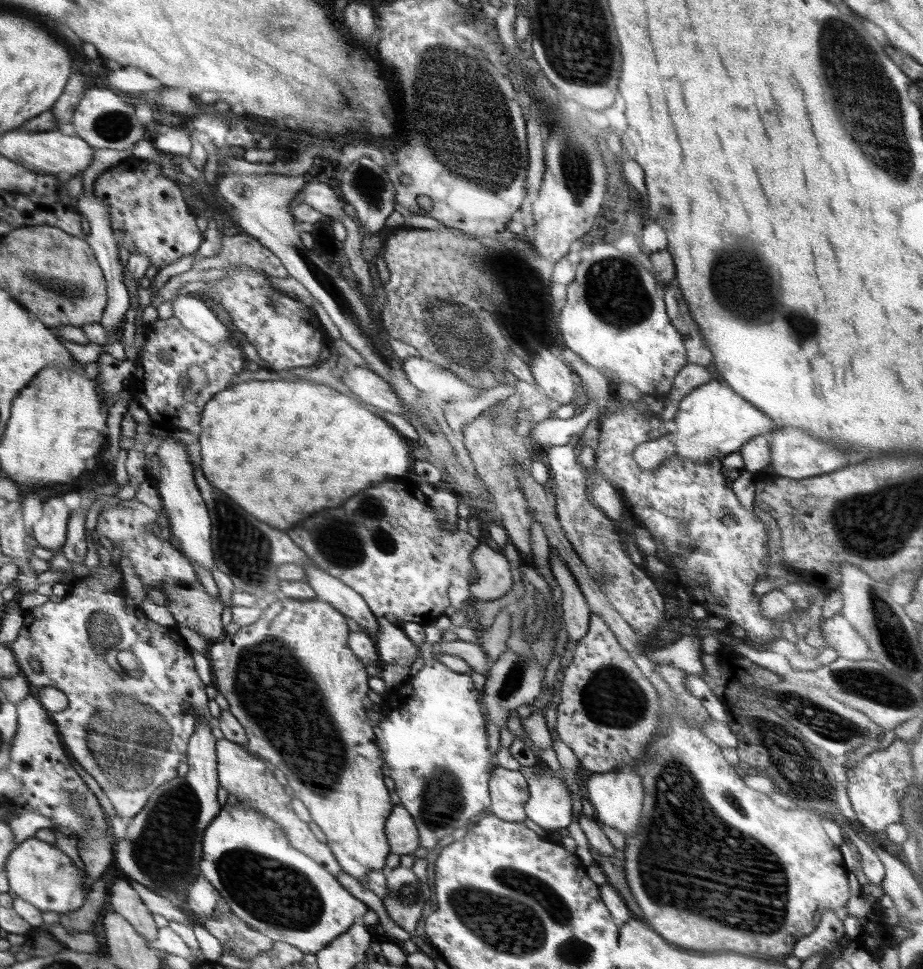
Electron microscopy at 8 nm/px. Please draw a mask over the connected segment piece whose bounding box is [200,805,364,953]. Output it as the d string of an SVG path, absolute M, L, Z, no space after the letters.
M248 806L222 810L205 831L201 874L229 904L230 910L248 926L273 941L291 944L303 953L318 953L344 930L352 928L354 918L364 916L364 902L356 900L322 864L293 848L285 831L270 817Z

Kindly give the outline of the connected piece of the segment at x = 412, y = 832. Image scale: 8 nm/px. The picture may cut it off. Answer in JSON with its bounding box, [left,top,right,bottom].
[385,803,421,855]

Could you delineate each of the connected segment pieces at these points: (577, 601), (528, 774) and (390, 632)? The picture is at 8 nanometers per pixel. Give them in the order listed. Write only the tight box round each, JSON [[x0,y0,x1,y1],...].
[[549,548,592,642],[520,765,572,833],[374,617,418,666]]

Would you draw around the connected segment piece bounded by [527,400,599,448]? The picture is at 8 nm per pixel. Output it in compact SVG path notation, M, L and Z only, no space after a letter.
M590 401L581 414L574 414L567 420L548 418L540 424L536 424L530 430L528 438L532 439L535 445L546 448L554 445L567 445L572 436L582 436L588 423L599 414L597 402Z

